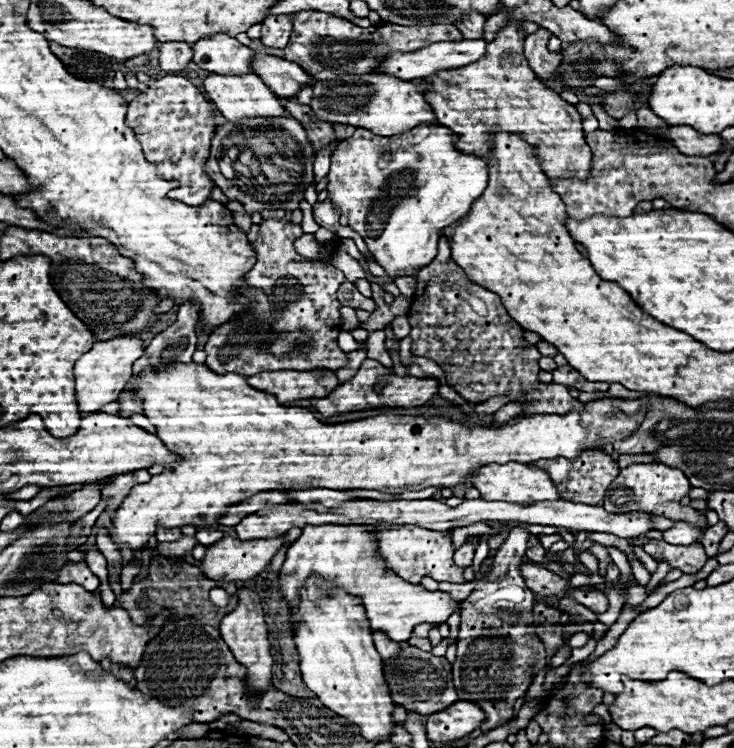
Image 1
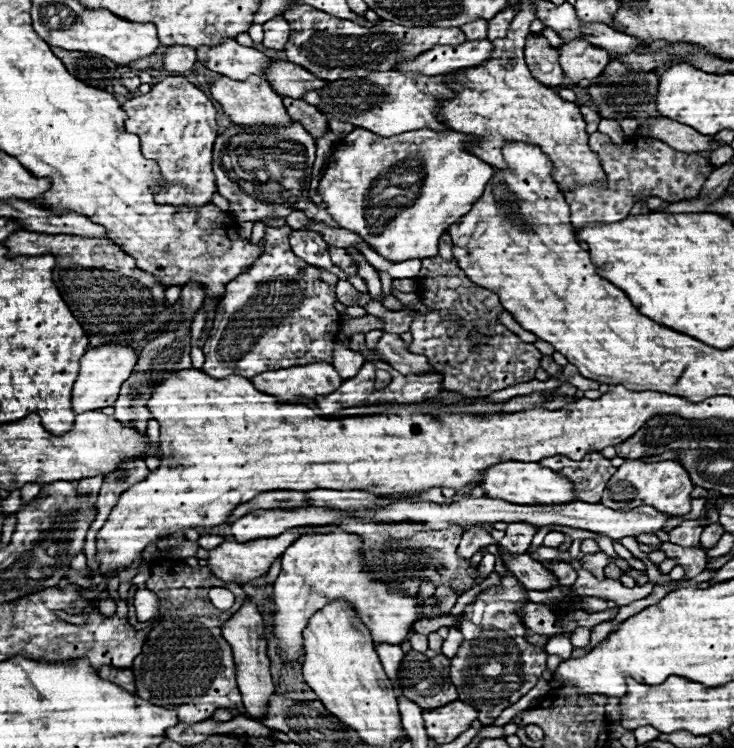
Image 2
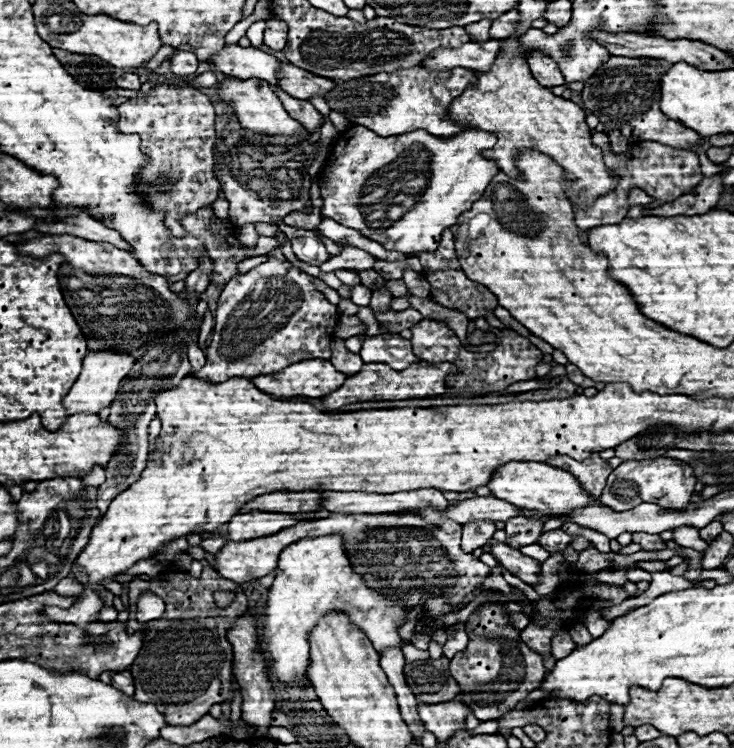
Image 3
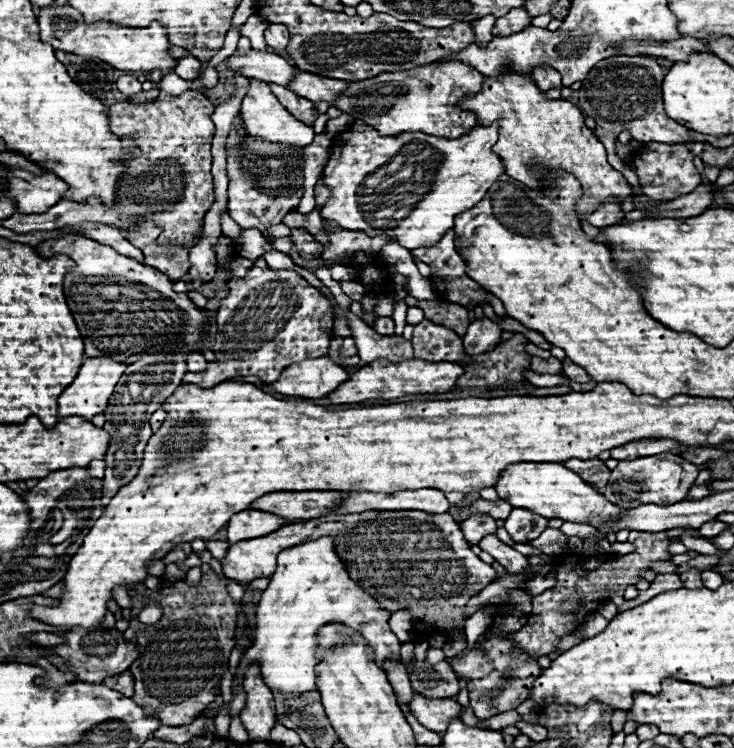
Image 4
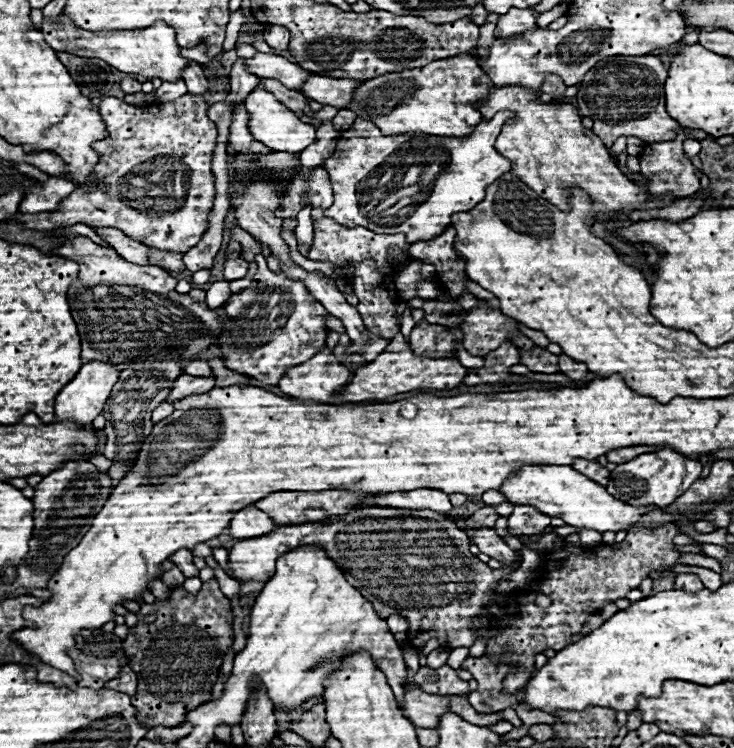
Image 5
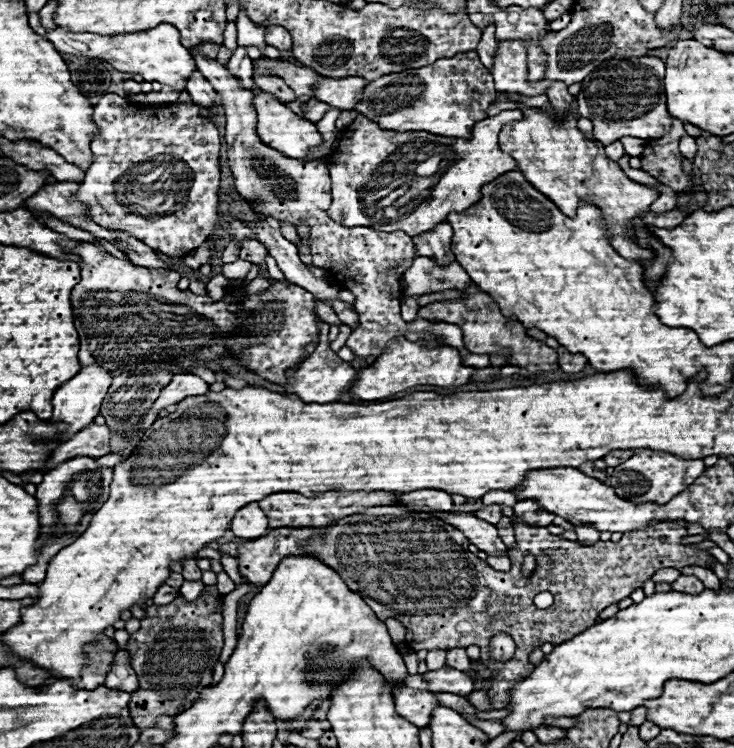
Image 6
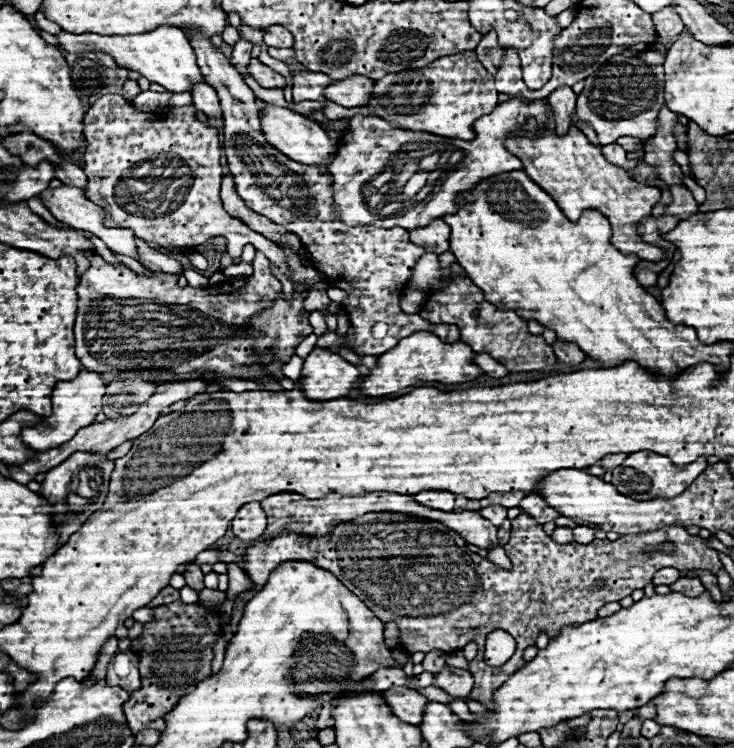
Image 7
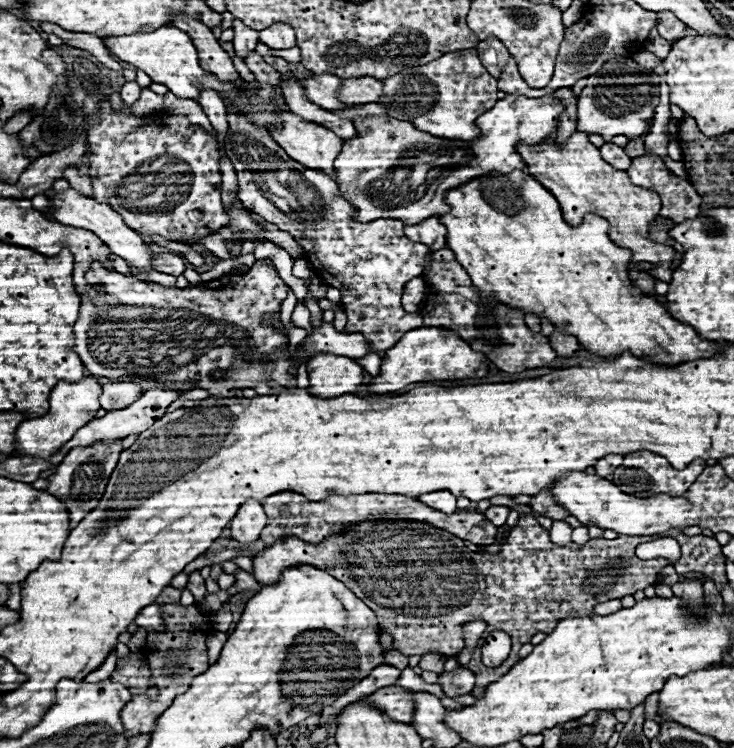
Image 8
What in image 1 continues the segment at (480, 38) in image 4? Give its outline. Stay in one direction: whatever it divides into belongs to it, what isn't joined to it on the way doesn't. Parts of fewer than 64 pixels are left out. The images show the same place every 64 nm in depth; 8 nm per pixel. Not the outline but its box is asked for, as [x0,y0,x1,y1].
[456,12,486,38]

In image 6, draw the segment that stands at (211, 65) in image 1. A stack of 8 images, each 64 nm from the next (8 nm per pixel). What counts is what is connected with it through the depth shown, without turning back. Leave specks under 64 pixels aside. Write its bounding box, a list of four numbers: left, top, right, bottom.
[254,56,320,98]

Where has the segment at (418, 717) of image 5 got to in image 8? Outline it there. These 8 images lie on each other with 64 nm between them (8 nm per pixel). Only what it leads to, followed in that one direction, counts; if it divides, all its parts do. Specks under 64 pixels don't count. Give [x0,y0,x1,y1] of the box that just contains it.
[368,686,412,724]

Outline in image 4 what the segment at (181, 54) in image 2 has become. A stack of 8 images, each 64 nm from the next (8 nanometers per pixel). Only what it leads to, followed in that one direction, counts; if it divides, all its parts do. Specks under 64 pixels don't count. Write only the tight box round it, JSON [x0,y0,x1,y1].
[174,54,200,80]

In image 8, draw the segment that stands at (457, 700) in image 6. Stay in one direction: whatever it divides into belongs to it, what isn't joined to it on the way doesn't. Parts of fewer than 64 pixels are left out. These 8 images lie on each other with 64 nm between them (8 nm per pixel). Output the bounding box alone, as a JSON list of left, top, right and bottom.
[396,666,444,698]

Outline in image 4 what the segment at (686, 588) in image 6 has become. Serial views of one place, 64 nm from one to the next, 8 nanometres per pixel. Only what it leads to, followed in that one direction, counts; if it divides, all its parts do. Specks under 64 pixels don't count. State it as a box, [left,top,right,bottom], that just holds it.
[682,568,702,588]

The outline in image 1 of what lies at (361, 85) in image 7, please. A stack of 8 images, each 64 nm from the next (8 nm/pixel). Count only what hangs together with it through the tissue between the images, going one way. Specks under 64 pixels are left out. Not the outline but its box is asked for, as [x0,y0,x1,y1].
[252,52,314,98]

